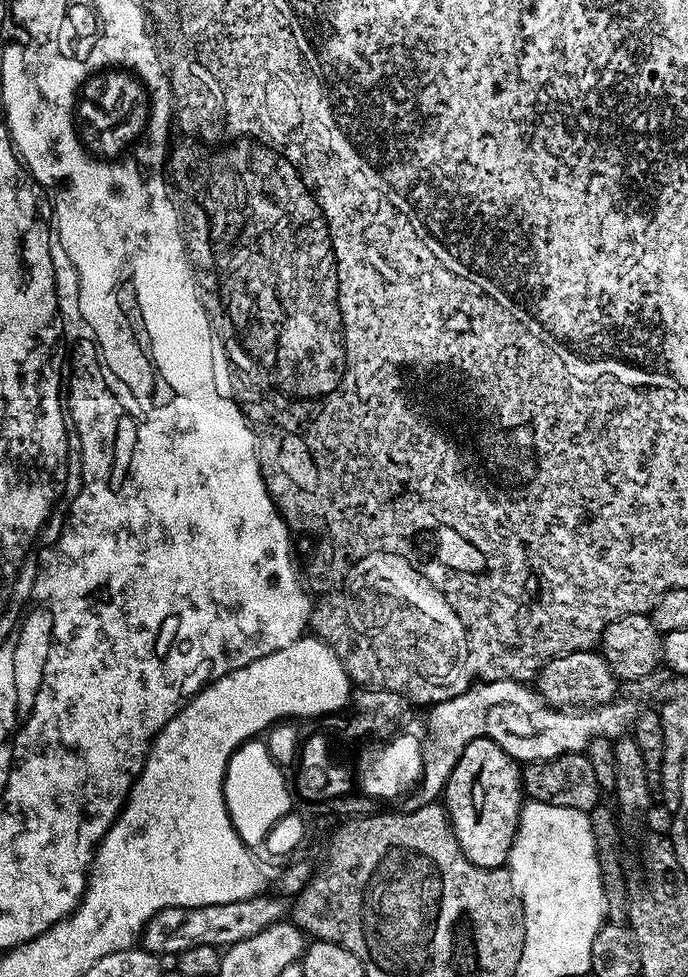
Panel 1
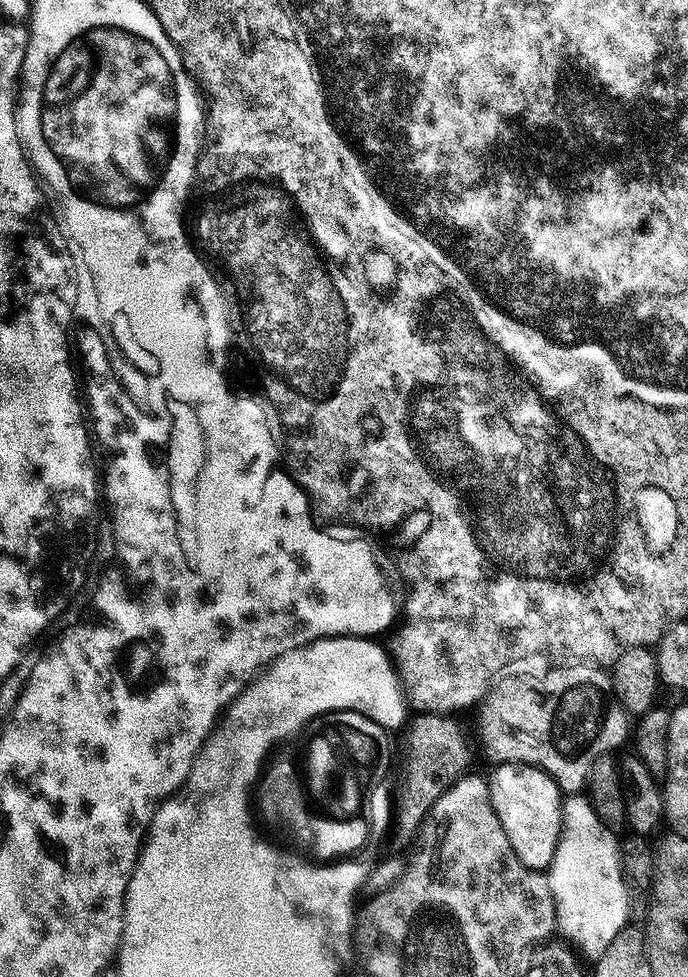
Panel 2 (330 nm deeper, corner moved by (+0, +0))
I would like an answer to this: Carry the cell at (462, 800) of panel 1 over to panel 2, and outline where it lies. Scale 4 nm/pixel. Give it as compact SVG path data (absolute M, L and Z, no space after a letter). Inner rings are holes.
M497 764L491 769L488 789L498 822L514 846L514 854L528 868L547 869L560 841L562 793L556 781L540 768L528 764Z

